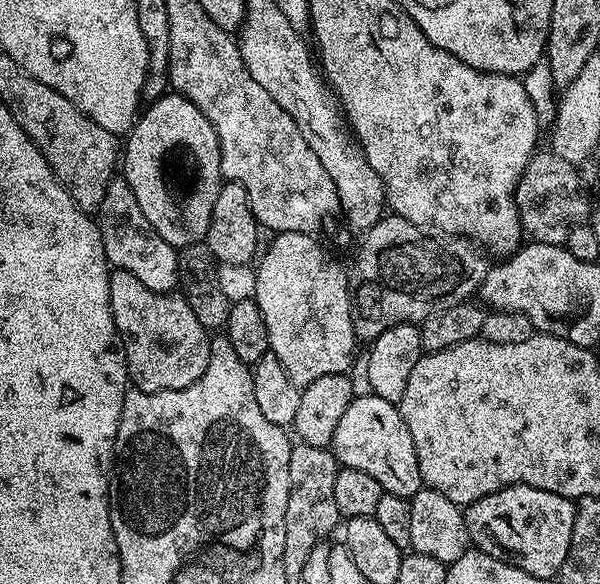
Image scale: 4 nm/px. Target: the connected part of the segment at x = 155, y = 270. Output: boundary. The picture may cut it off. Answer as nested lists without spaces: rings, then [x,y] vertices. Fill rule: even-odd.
[[[114,178],[109,181],[107,194],[103,194],[103,202],[95,209],[95,219],[103,238],[105,259],[114,269],[122,268],[127,270],[127,274],[135,274],[135,278],[139,278],[139,282],[143,282],[147,290],[172,293],[178,287],[178,249],[172,248],[154,230],[151,222],[147,222],[125,179]]]

